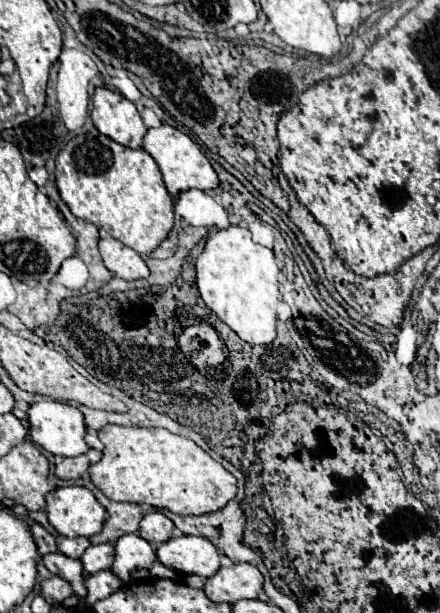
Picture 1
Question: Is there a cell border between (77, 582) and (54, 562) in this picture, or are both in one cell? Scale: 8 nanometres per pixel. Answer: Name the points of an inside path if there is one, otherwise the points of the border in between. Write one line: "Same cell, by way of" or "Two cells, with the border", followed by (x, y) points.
Same cell, by way of (59, 563)

